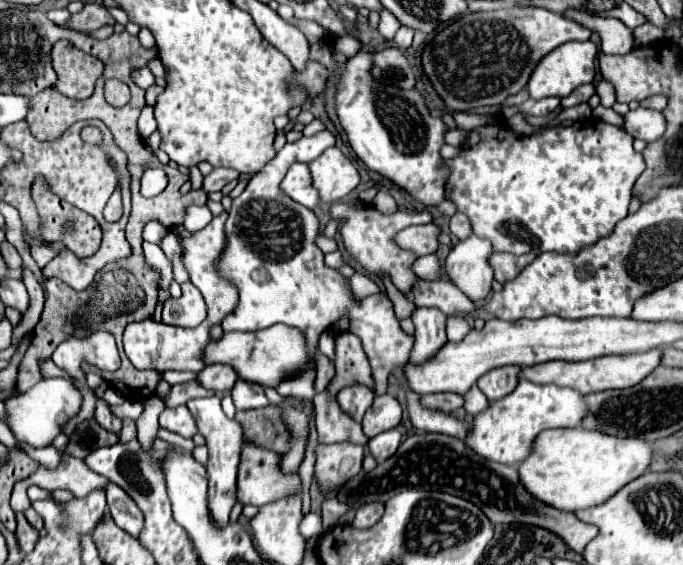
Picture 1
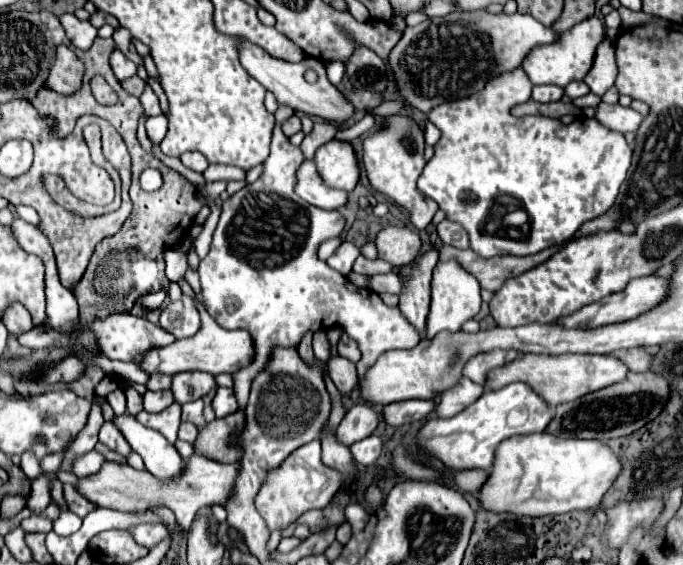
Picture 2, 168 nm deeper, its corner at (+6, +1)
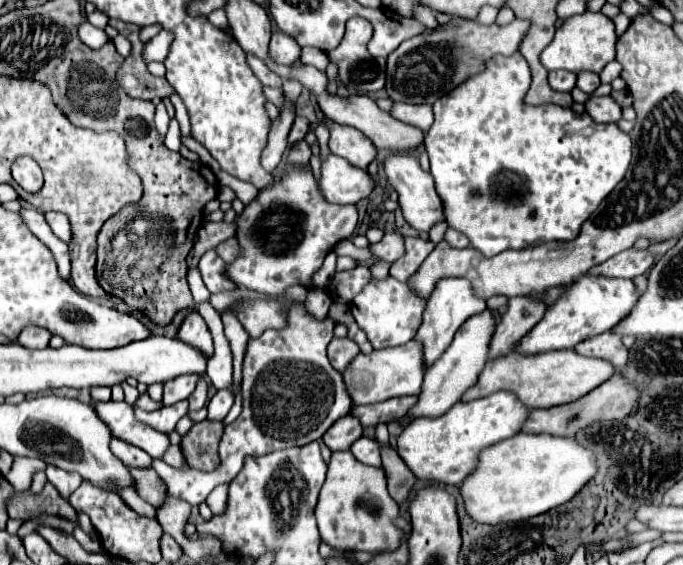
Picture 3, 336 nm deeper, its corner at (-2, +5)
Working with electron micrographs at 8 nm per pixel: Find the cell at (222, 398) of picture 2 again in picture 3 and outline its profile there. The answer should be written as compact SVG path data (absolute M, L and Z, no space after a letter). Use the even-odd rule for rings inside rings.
M228 388L218 390L208 404L208 418L210 420L224 420L226 414L230 412L232 404L234 404L234 394Z

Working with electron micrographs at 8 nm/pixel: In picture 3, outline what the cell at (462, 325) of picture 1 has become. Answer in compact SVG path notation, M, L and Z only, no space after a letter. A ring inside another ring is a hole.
M442 278L442 280L438 280L432 296L428 298L428 306L424 310L424 322L422 322L422 326L414 338L414 340L424 344L426 362L432 364L438 356L442 356L444 350L450 346L460 324L464 320L468 320L470 316L480 314L484 310L486 310L486 300L482 300L474 294L474 288L466 278Z

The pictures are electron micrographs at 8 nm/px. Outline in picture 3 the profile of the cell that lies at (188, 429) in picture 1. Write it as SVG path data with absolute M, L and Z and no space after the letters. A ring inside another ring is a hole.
M182 400L182 402L176 402L172 406L164 406L160 410L154 410L154 412L144 412L144 410L138 410L138 406L134 408L134 414L140 422L146 422L148 426L152 426L154 430L158 432L164 432L164 434L170 434L174 432L178 420L188 412L188 400Z

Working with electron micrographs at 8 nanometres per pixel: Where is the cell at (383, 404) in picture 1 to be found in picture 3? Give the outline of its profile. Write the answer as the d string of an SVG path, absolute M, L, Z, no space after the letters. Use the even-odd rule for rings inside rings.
M348 414L348 416L340 418L332 426L332 430L328 430L328 434L322 436L322 440L334 452L334 450L348 450L360 436L362 436L360 420L352 414Z

